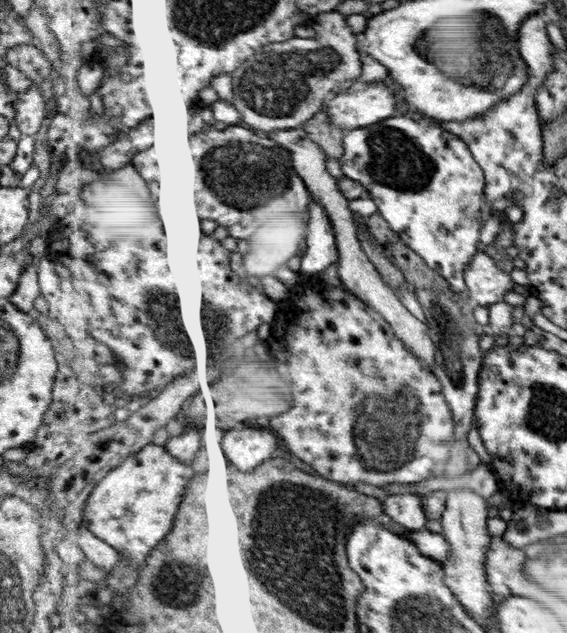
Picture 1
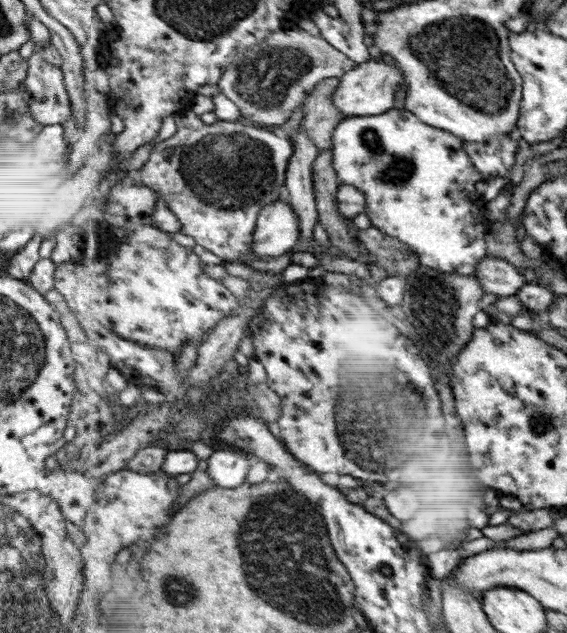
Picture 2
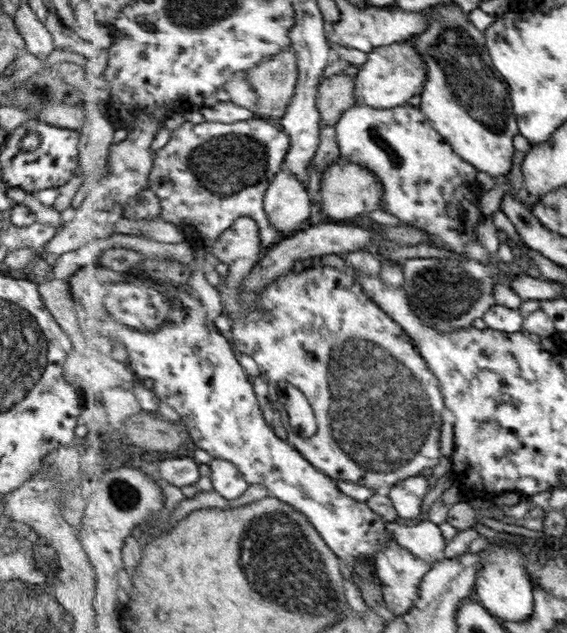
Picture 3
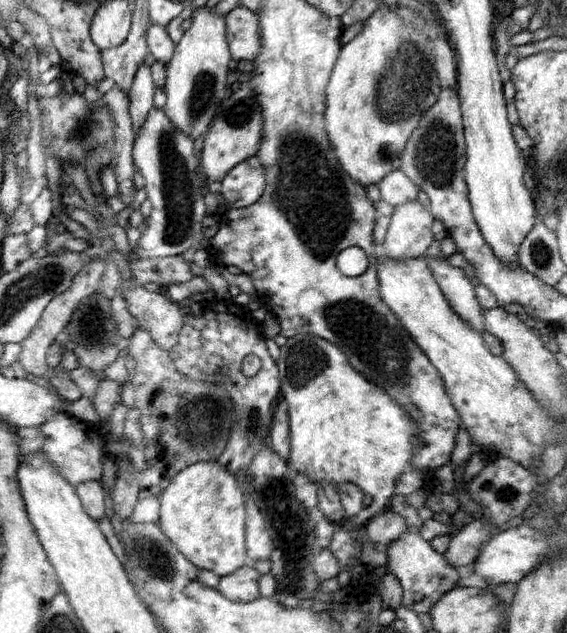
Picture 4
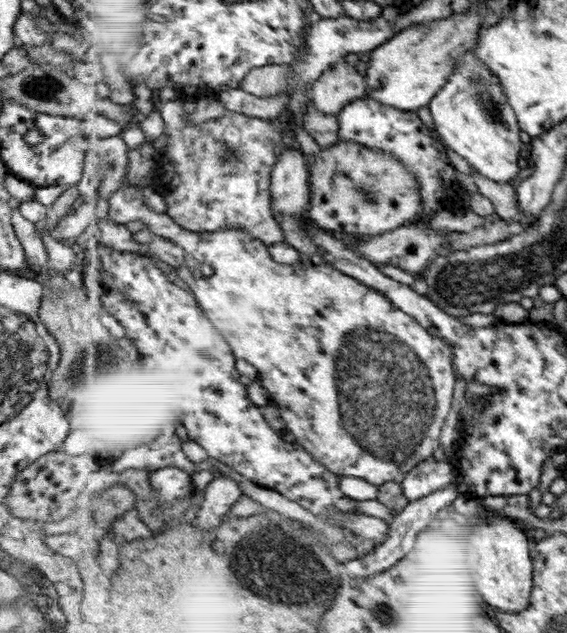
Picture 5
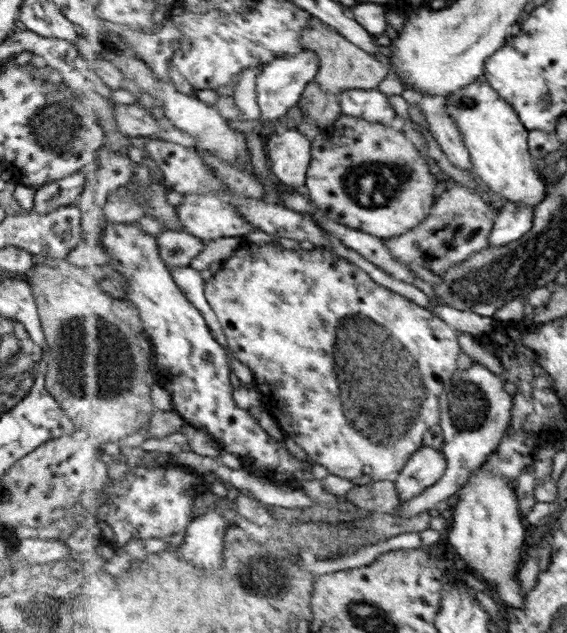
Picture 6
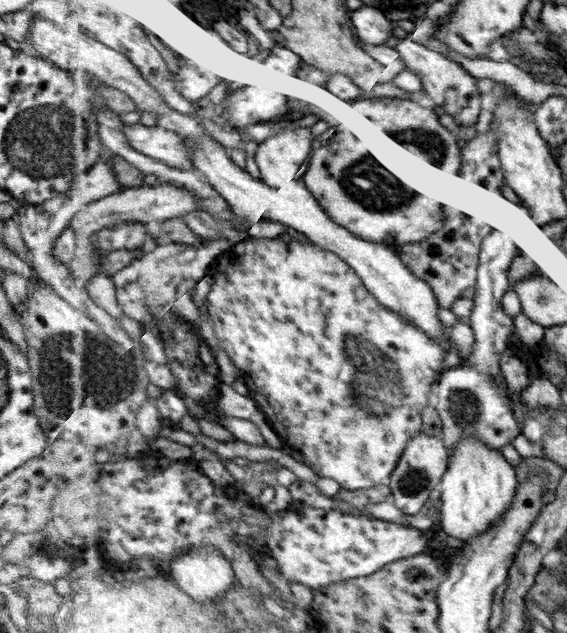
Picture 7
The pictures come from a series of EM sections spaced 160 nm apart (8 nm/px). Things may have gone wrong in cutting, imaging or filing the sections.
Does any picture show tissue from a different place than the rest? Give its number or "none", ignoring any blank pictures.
4

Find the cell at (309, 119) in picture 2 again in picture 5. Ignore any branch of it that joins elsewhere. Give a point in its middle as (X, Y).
(343, 85)

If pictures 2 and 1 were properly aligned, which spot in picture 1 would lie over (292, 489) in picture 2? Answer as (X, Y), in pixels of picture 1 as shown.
(300, 486)

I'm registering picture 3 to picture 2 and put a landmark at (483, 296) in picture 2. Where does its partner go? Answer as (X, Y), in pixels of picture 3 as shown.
(484, 301)

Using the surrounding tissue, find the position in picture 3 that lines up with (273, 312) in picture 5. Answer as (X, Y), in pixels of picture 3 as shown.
(271, 308)

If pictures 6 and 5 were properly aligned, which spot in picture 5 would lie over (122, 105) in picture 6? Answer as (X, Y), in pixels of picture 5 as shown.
(125, 105)

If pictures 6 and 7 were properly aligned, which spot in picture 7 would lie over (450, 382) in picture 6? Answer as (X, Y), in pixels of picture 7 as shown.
(447, 389)

